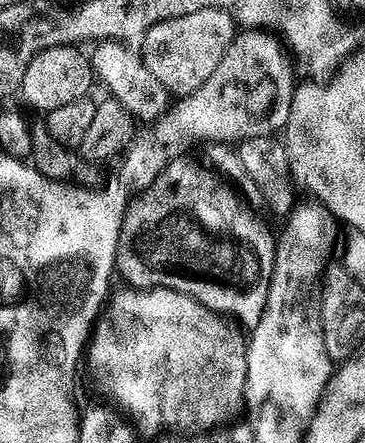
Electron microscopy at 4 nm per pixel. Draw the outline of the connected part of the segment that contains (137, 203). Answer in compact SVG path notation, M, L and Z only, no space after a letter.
M187 160L169 162L152 185L136 197L125 212L115 260L118 276L123 276L130 288L172 289L217 314L234 319L240 326L254 327L261 319L269 295L269 283L275 266L276 238L271 238L262 223L239 203L233 193L235 191L228 184L221 185L217 181L219 179L202 164L194 165Z

